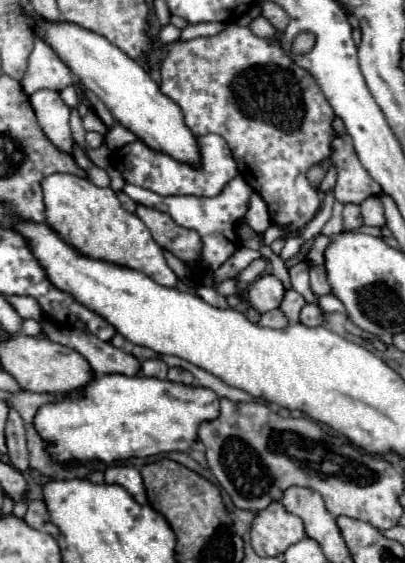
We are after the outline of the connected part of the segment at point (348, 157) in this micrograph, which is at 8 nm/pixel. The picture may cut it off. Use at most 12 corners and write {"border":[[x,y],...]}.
{"border":[[340,117],[332,121],[330,163],[340,203],[380,195],[380,185],[358,161]]}

